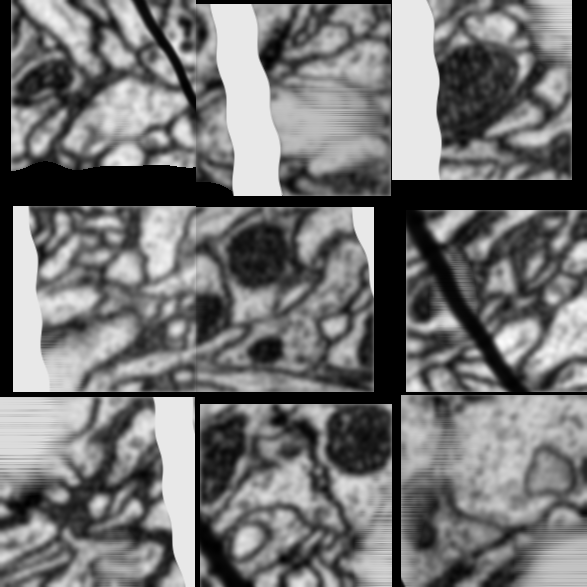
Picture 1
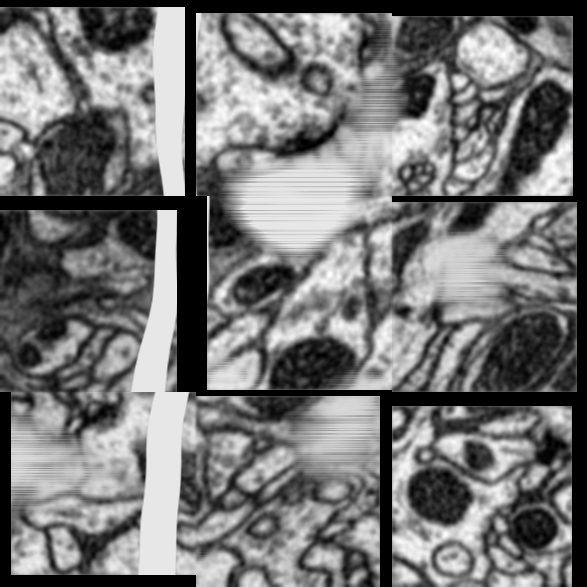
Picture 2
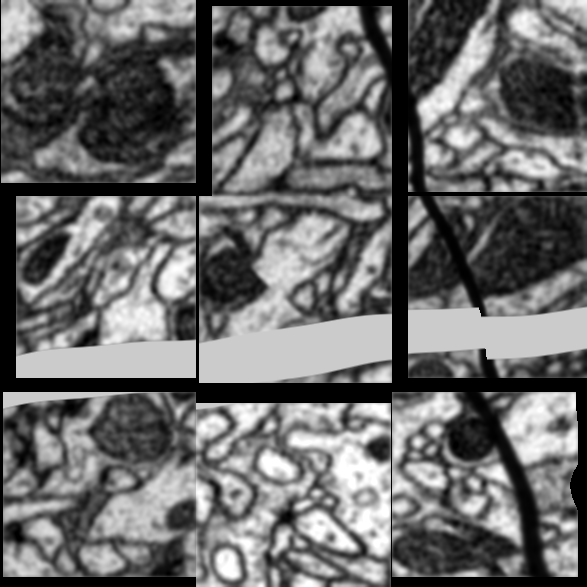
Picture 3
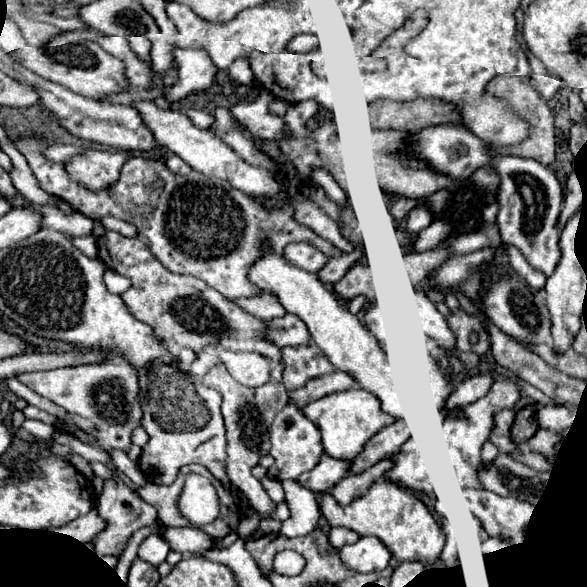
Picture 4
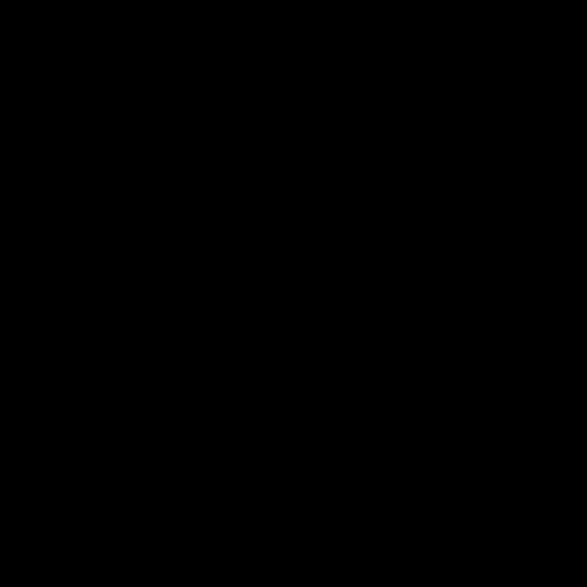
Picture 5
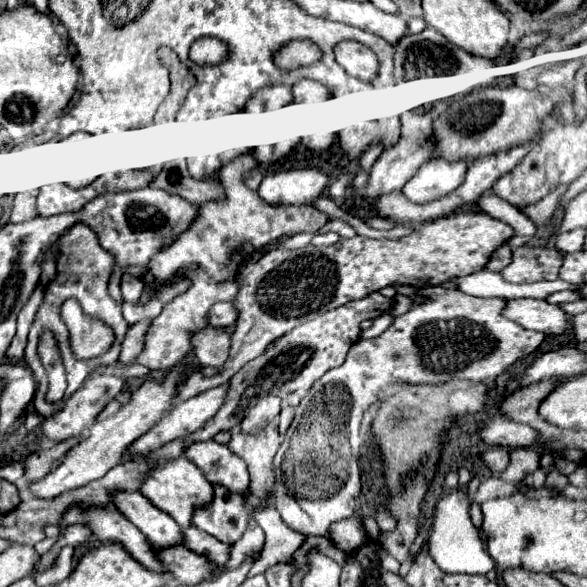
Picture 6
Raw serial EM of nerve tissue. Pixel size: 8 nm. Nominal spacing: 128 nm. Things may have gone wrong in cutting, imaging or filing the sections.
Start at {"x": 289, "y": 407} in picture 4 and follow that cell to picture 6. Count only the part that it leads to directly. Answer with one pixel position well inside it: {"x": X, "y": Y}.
{"x": 227, "y": 517}

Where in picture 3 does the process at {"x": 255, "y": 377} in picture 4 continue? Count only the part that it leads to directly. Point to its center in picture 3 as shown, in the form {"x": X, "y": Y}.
{"x": 209, "y": 428}

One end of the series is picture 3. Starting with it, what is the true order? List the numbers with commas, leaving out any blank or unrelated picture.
3, 2, 1, 4, 6

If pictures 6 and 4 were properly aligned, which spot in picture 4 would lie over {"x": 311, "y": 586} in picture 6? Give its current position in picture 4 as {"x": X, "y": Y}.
{"x": 195, "y": 516}

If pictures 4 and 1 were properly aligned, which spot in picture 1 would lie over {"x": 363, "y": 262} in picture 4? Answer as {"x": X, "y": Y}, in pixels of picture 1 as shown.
{"x": 521, "y": 295}

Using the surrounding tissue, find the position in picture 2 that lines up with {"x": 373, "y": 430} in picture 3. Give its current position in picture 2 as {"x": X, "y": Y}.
{"x": 436, "y": 481}

